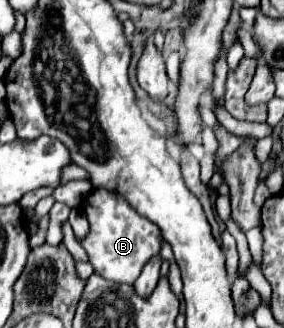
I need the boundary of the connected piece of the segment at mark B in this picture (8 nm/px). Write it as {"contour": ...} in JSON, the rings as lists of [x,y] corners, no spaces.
{"contour":[[[96,189],[86,197],[86,203],[90,205],[84,207],[90,221],[90,233],[80,239],[80,245],[86,249],[94,271],[108,281],[134,283],[144,263],[160,251],[160,229],[156,229],[146,217],[138,215],[118,193]]]}

